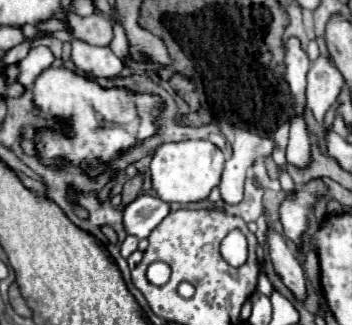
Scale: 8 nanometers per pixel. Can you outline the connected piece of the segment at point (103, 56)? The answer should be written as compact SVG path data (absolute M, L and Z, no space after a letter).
M73 42L73 50L81 50L81 58L71 58L79 72L87 78L111 78L123 70L123 60L117 58L111 48L97 48L85 42Z

